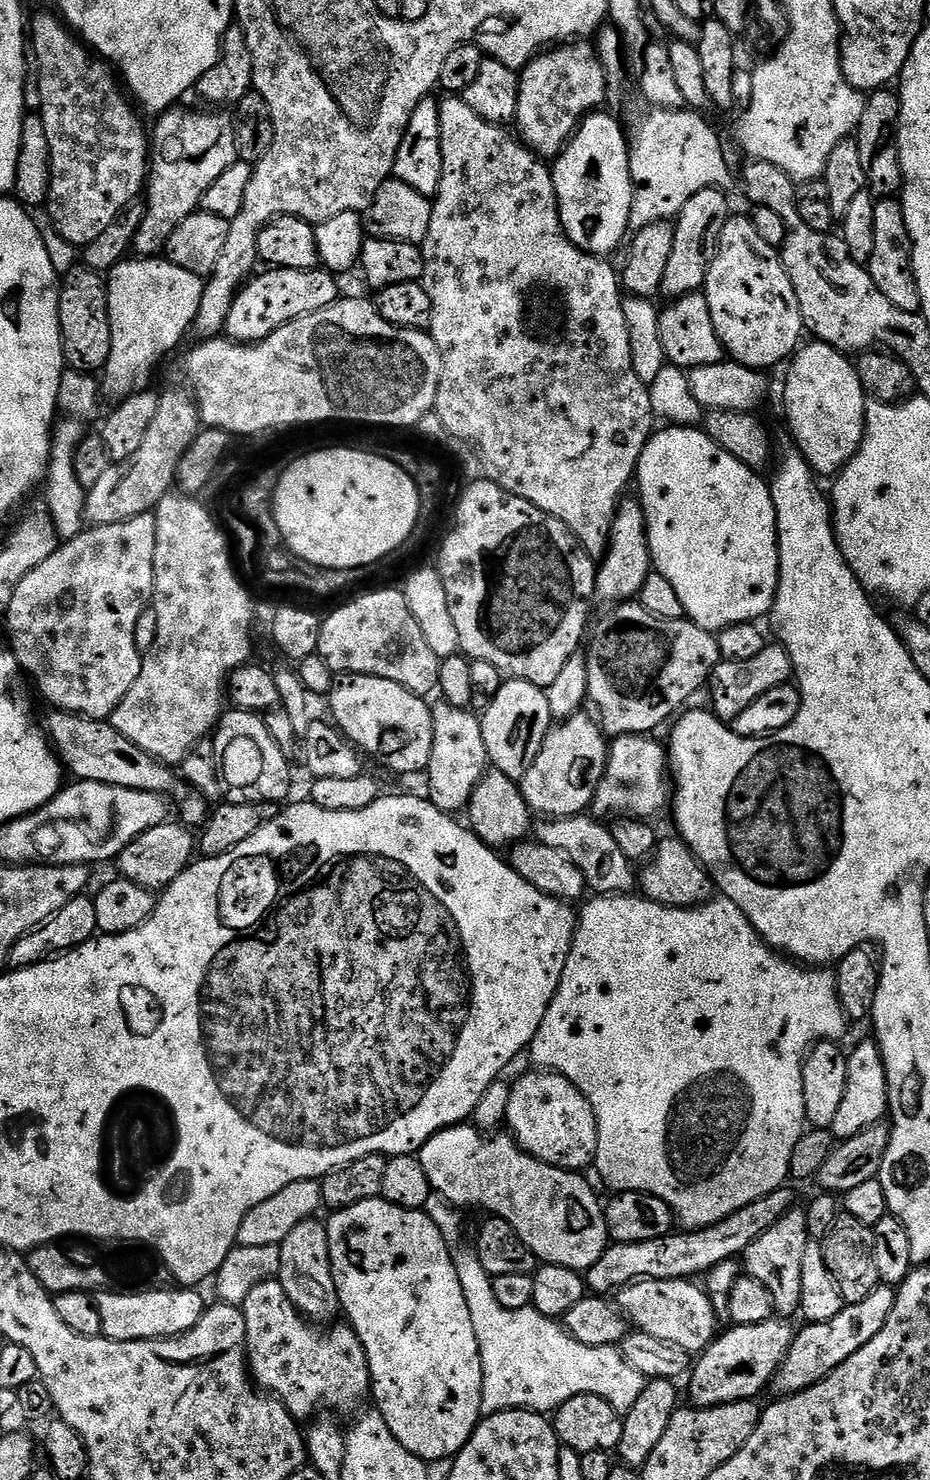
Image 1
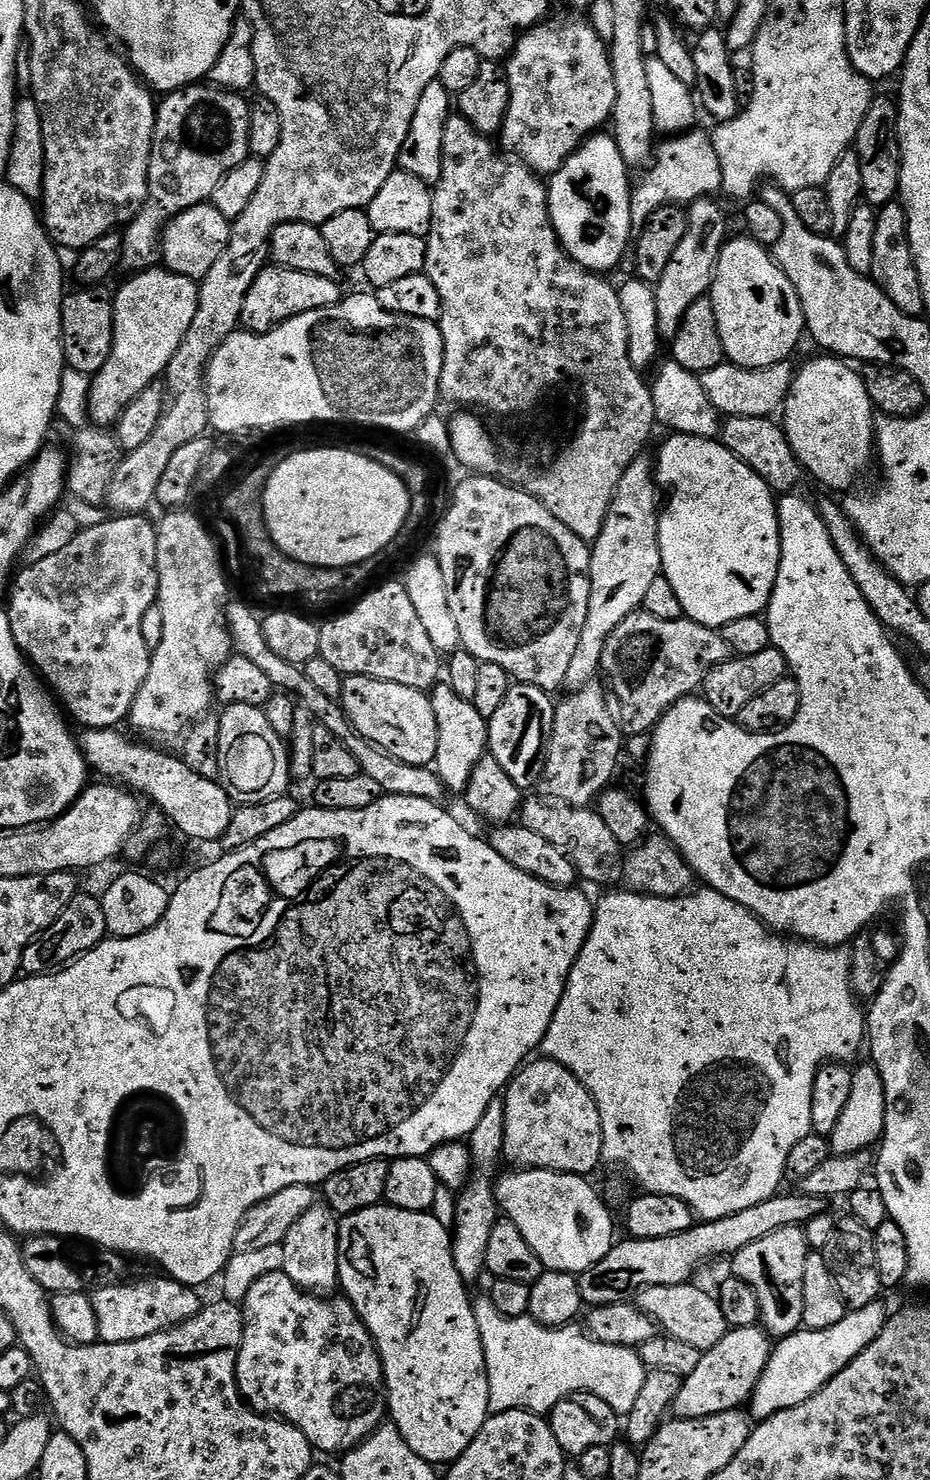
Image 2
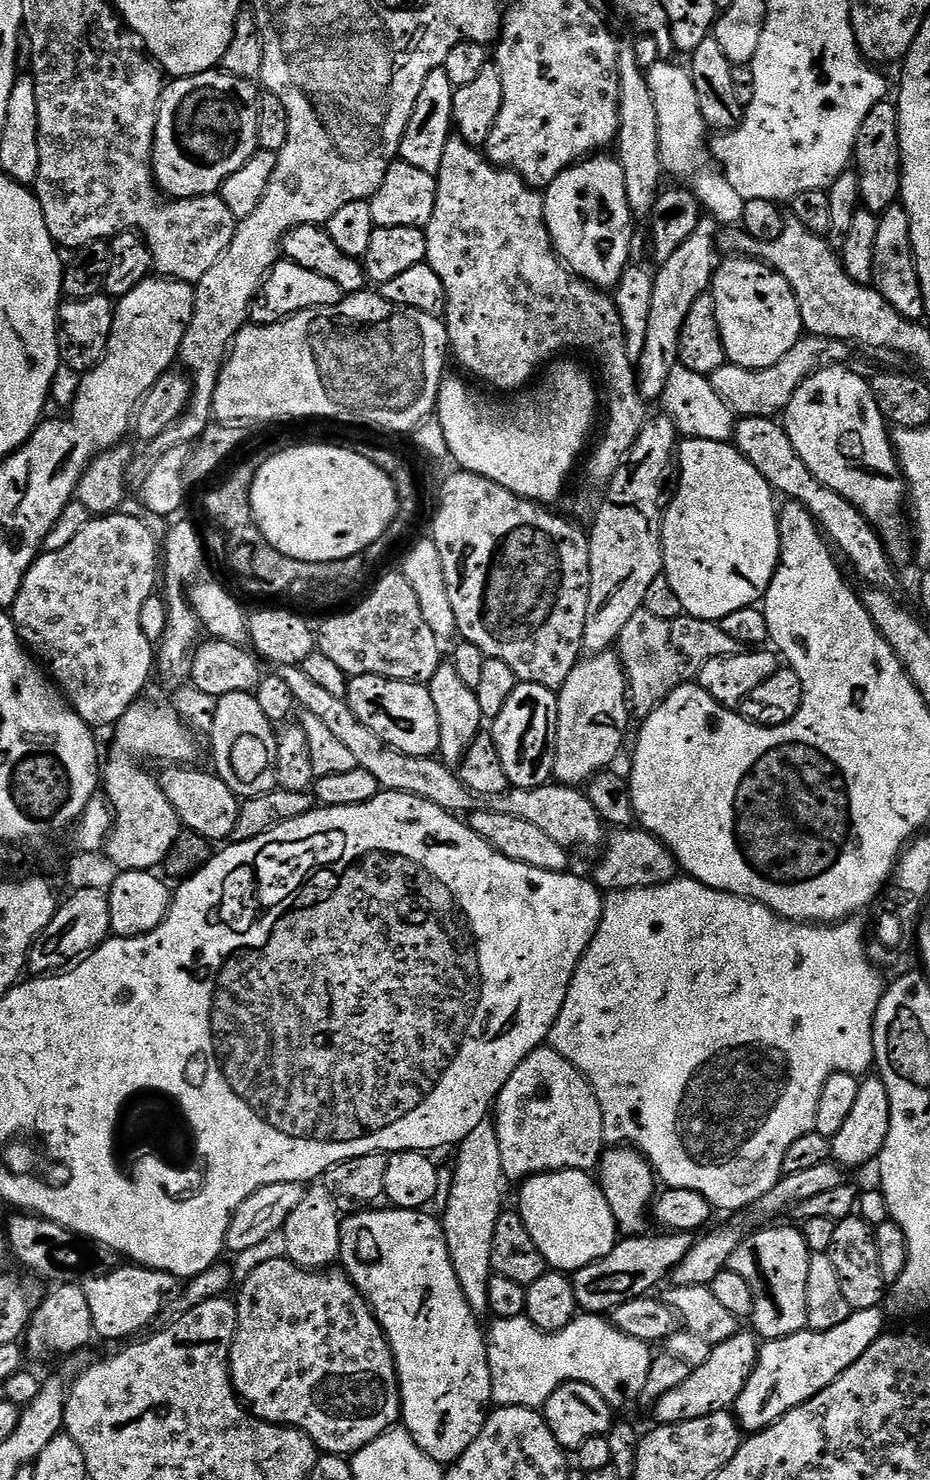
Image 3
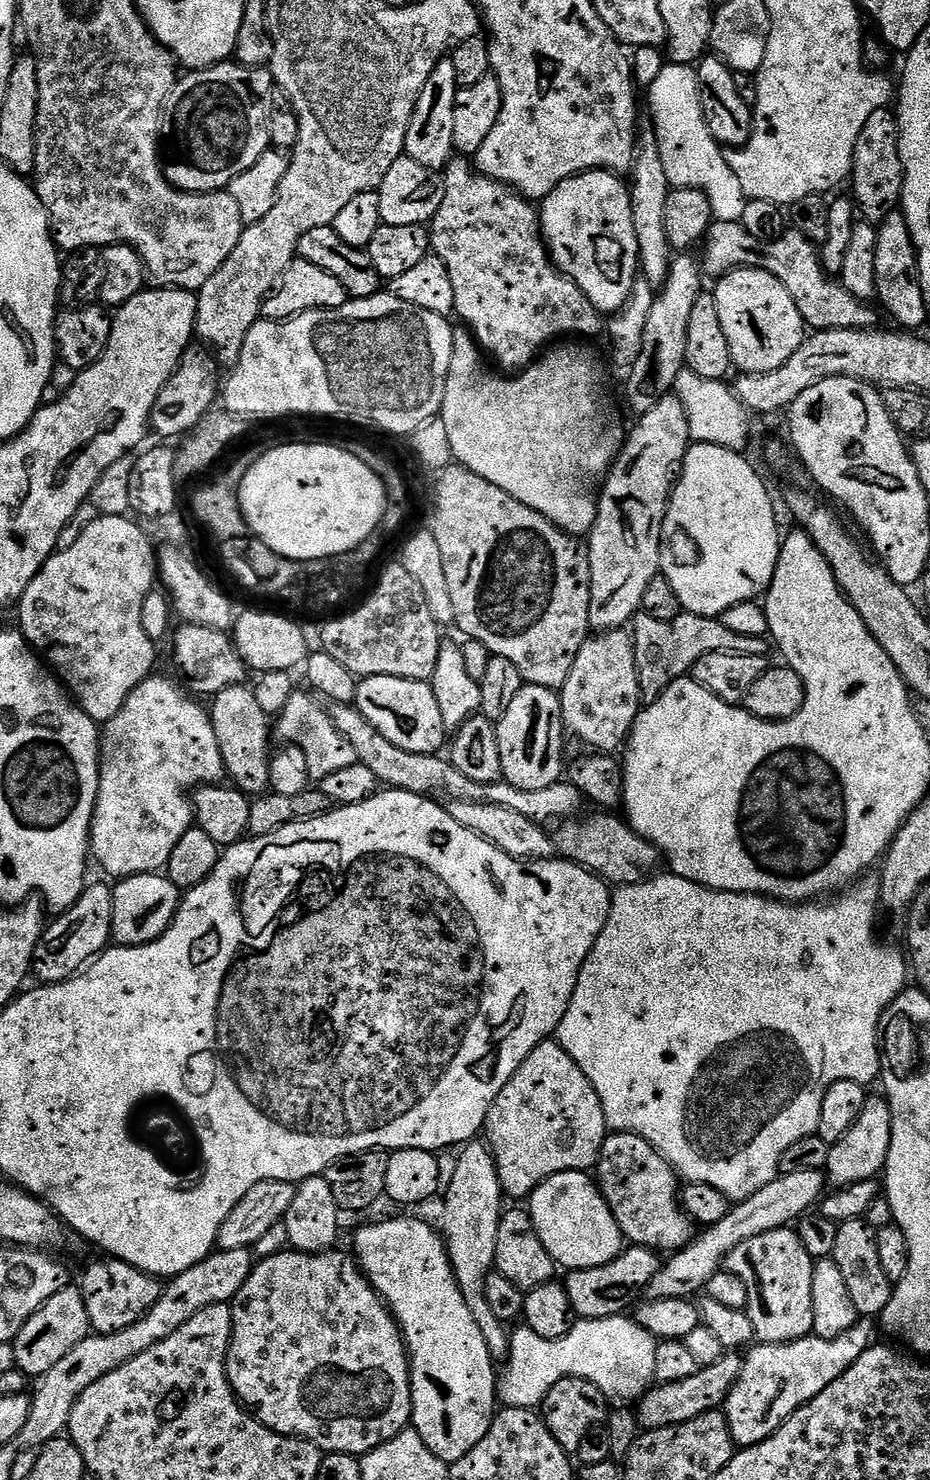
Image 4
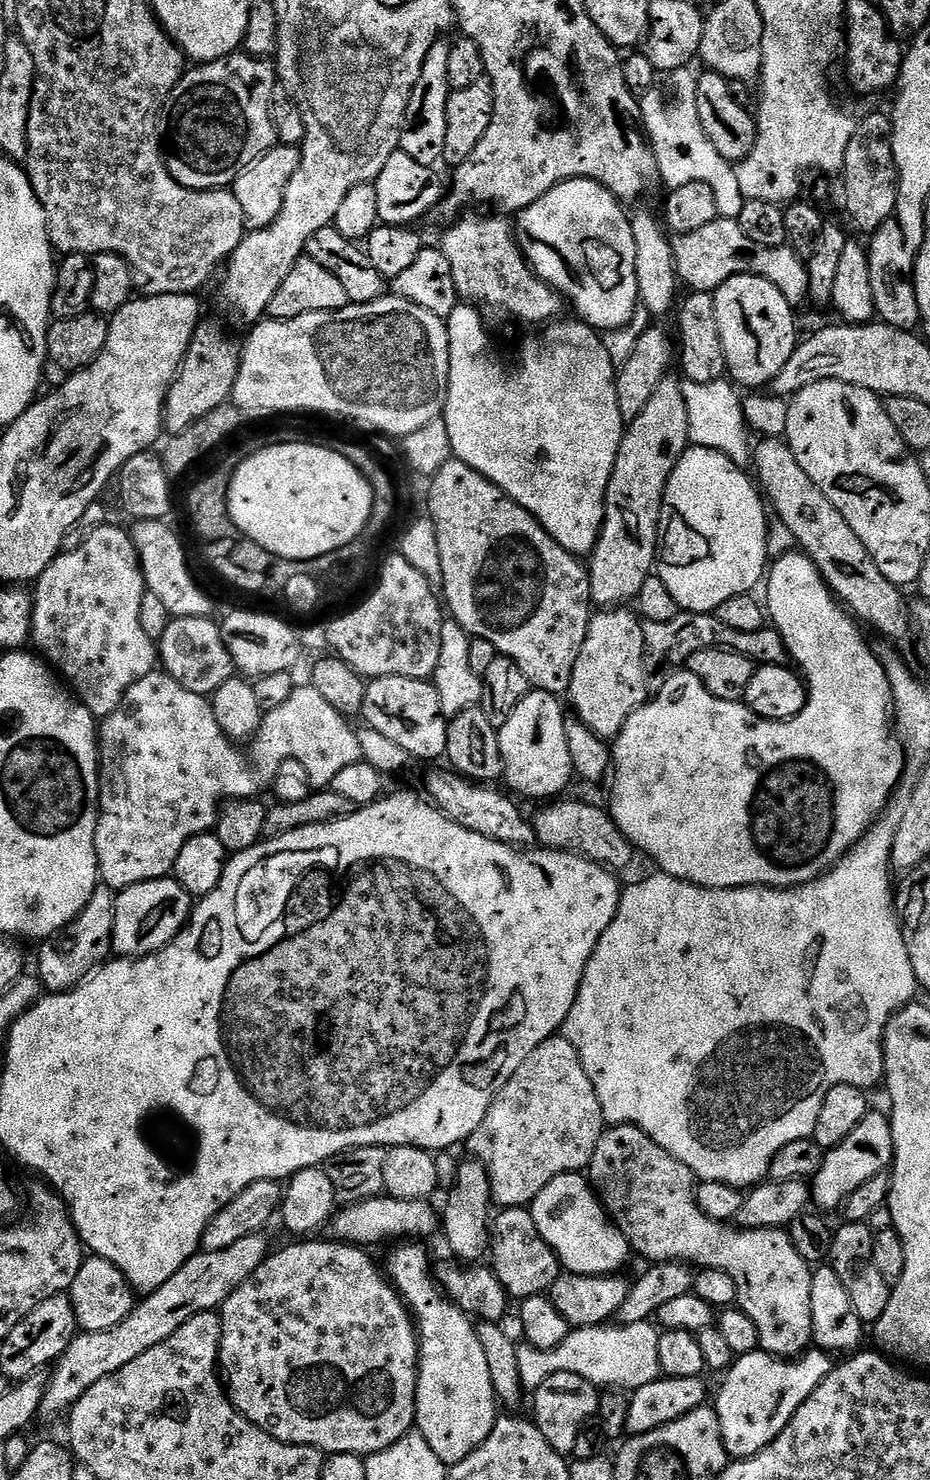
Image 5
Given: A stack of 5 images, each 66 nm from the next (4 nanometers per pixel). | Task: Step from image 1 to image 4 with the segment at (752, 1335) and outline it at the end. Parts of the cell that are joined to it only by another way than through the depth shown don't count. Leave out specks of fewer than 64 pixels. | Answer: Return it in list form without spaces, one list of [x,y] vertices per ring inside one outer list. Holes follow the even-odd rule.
[[[726,1354],[718,1362],[701,1366],[698,1374],[690,1374],[690,1378],[682,1378],[682,1382],[656,1384],[649,1388],[643,1396],[639,1397],[635,1405],[637,1408],[634,1408],[639,1427],[644,1432],[662,1430],[666,1426],[685,1424],[702,1414],[719,1409],[730,1394],[734,1382],[738,1382],[738,1374],[743,1365],[743,1359],[739,1355]]]

